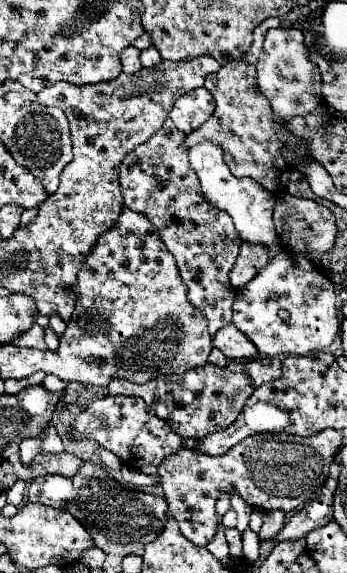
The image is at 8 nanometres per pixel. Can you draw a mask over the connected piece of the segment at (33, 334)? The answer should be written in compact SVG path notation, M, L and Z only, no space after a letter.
M34 325L30 331L26 331L26 335L22 335L22 339L18 339L16 343L18 347L36 347L36 349L46 349L44 343L44 329L40 325Z

